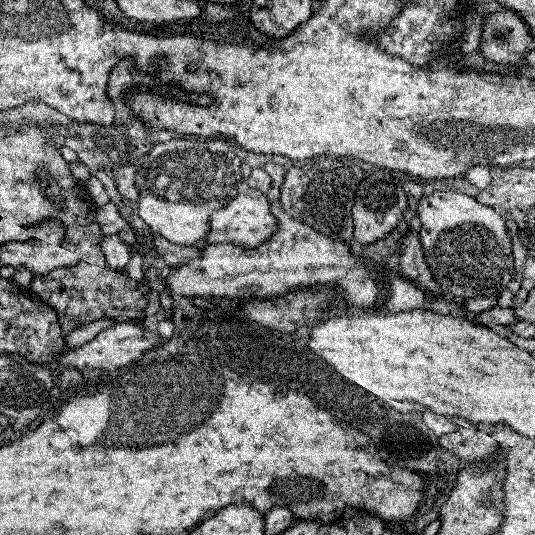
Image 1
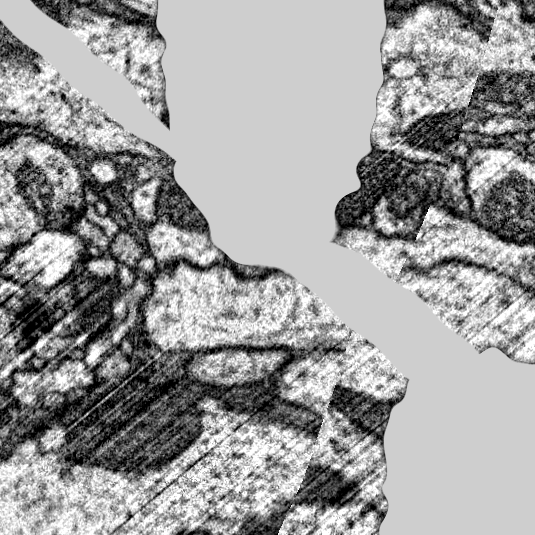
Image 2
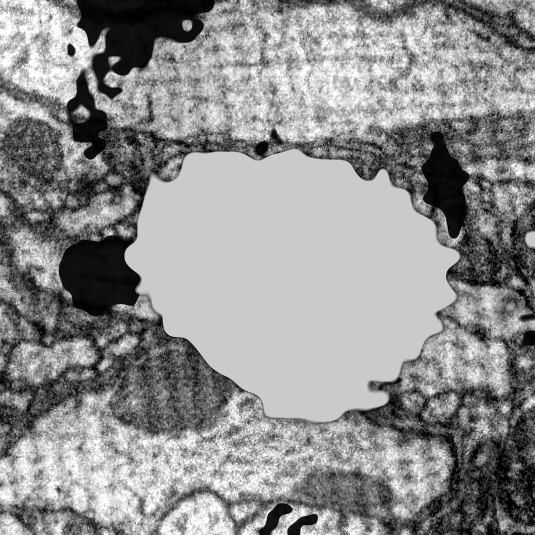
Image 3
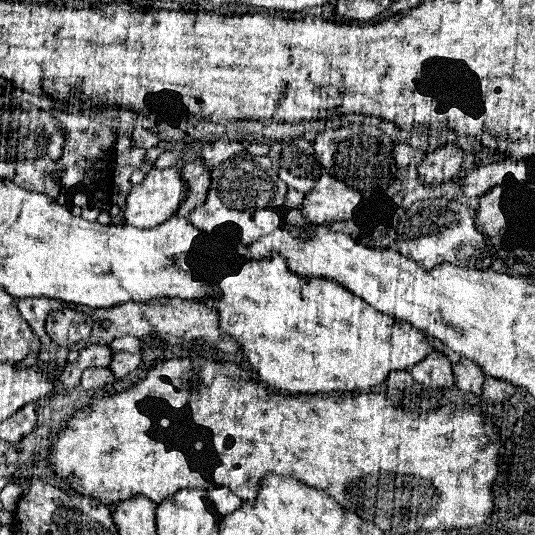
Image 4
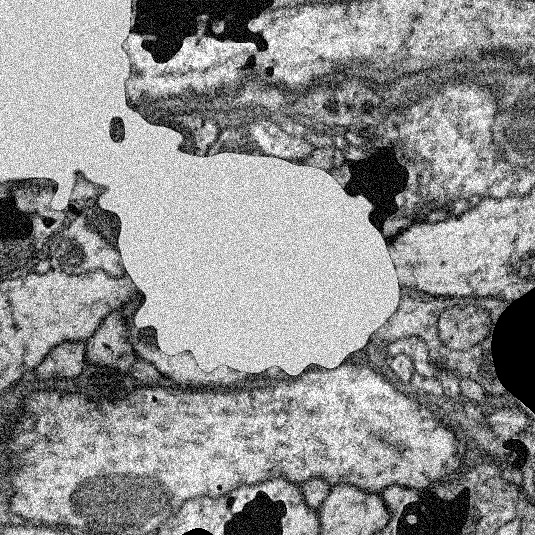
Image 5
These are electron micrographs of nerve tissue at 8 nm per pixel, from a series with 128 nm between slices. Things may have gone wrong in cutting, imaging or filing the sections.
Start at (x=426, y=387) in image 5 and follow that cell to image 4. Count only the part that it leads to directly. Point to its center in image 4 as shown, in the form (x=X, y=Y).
(x=93, y=378)

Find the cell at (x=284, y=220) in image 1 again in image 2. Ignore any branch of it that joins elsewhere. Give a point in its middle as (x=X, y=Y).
(x=301, y=309)

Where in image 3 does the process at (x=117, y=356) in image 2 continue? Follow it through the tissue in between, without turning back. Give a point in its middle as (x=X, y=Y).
(x=115, y=351)

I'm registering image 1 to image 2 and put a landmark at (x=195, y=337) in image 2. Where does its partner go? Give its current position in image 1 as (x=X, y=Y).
(x=209, y=293)

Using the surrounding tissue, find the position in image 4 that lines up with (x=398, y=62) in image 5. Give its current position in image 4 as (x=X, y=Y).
(x=136, y=62)

